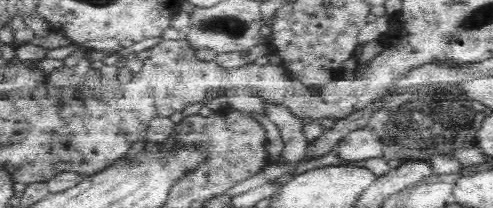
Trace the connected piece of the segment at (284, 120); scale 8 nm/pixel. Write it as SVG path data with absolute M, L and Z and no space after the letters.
M268 105L268 119L279 128L285 146L277 164L284 167L297 166L305 160L308 139L302 132L302 120L290 115L288 111L280 106Z

